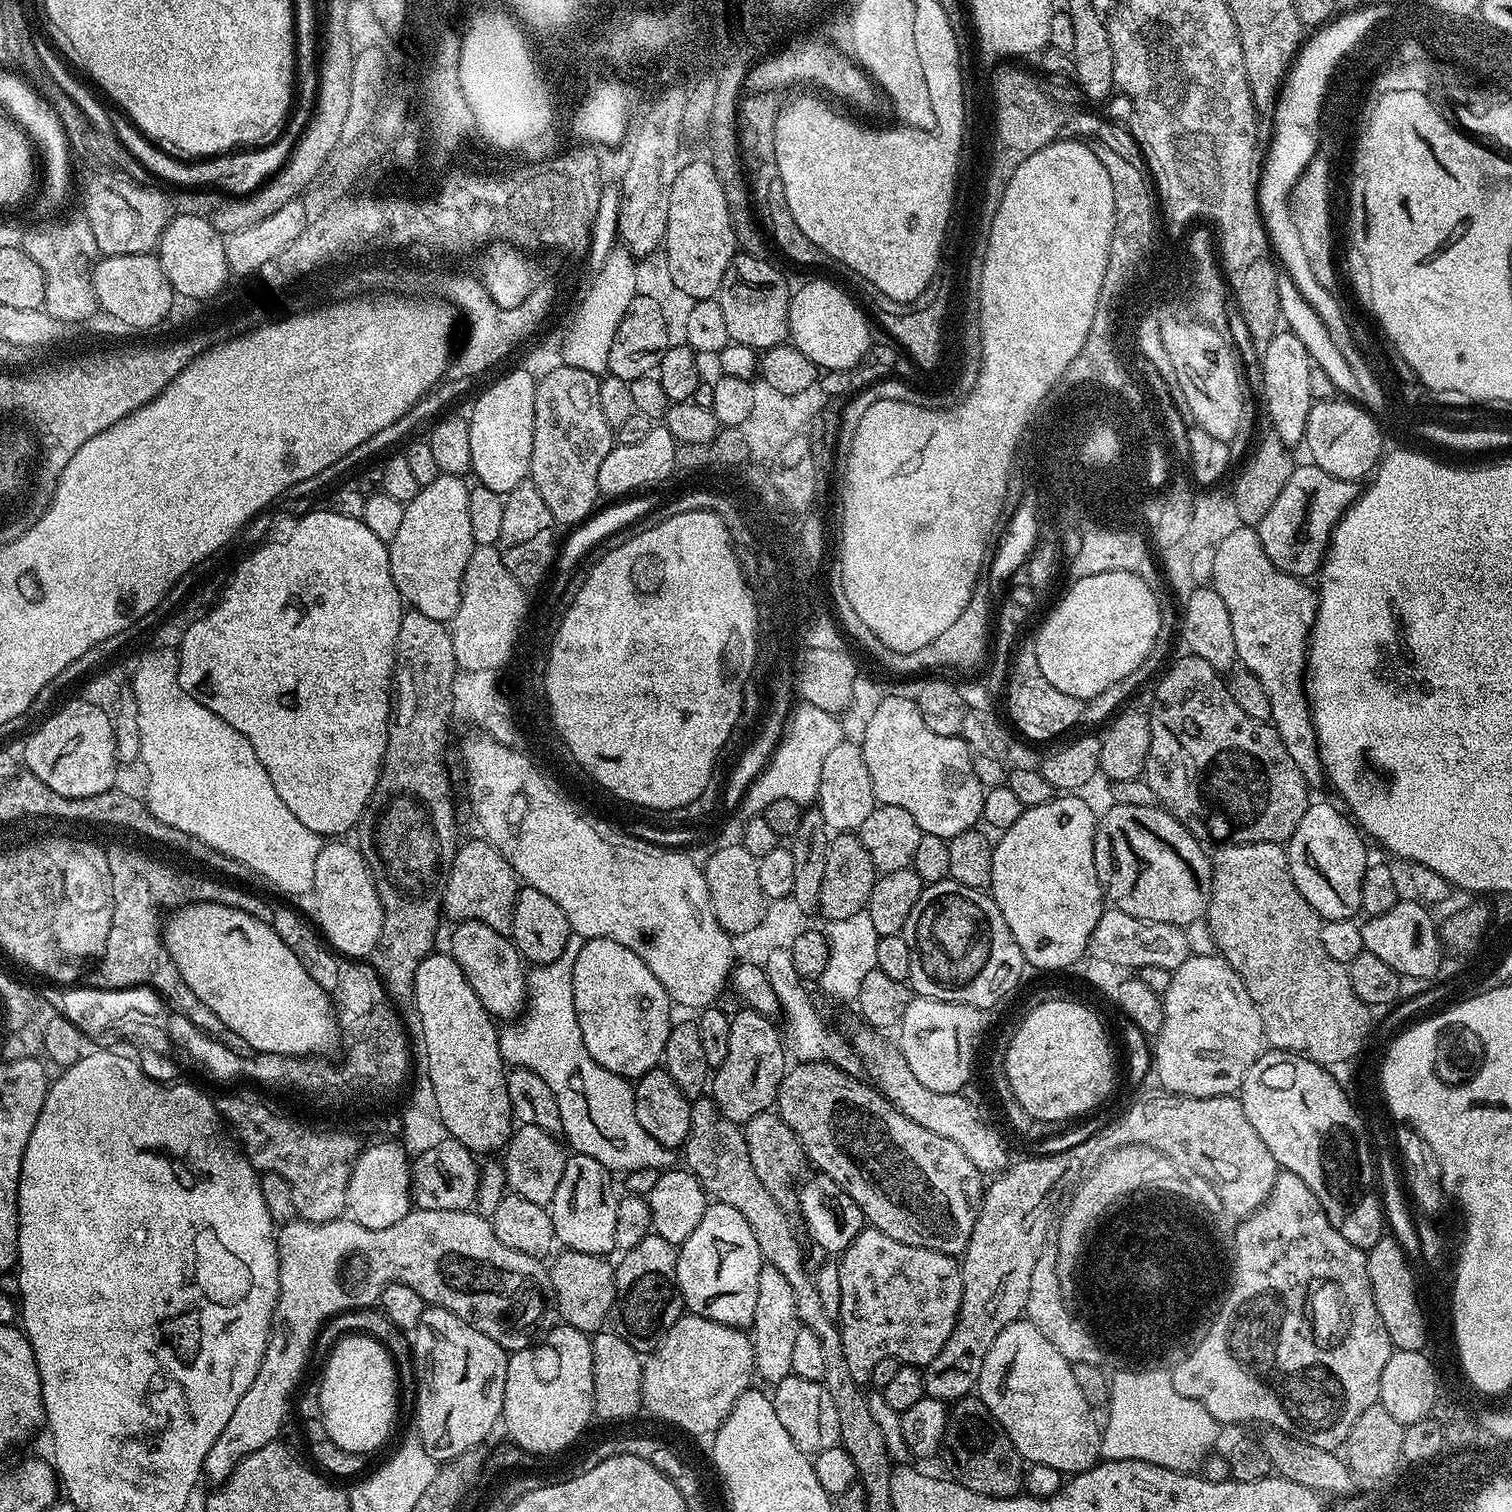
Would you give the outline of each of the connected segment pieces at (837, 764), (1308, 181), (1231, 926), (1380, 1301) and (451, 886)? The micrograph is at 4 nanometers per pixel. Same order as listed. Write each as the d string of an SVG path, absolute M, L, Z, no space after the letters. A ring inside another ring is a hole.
M846 738L834 746L834 750L830 750L826 762L822 762L822 778L818 782L816 800L826 828L833 833L855 833L862 822L870 818L872 811L878 807L878 801L870 782L864 749L859 743L851 744L851 739Z
M1318 154L1306 166L1302 178L1289 198L1289 210L1292 215L1295 229L1302 238L1302 247L1310 261L1314 278L1319 285L1335 289L1338 284L1336 269L1338 261L1332 257L1332 200L1328 197L1328 187L1332 184L1332 168L1328 165L1327 155Z
M1274 842L1225 843L1217 848L1220 849L1210 856L1212 897L1206 919L1214 934L1217 953L1240 975L1246 990L1250 990L1250 998L1254 998L1262 1014L1265 1041L1273 1049L1295 1052L1308 1060L1311 1057L1344 1060L1352 1055L1359 1048L1365 1025L1368 1025L1364 1003L1358 994L1354 994L1354 986L1350 986L1347 967L1334 962L1322 947L1322 918L1294 886L1285 845Z
M1385 1234L1384 1243L1374 1242L1374 1246L1367 1249L1366 1255L1368 1258L1366 1270L1374 1294L1374 1306L1378 1306L1382 1326L1386 1326L1386 1334L1390 1334L1393 1349L1397 1352L1416 1352L1416 1345L1420 1345L1421 1340L1424 1340L1424 1326L1421 1324L1420 1312L1416 1309L1416 1300L1413 1299L1411 1279L1407 1269L1410 1256L1404 1253L1403 1246L1390 1234Z
M477 838L459 845L444 881L442 912L452 922L477 920L498 932L511 933L518 877L510 862L487 840Z

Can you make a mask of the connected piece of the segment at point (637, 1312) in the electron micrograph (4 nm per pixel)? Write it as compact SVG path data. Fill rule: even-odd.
M649 1234L638 1242L638 1246L623 1253L619 1257L620 1265L615 1265L616 1303L610 1317L610 1328L641 1354L655 1350L660 1339L685 1311L684 1299L676 1286L677 1251L677 1245L666 1242L666 1238Z

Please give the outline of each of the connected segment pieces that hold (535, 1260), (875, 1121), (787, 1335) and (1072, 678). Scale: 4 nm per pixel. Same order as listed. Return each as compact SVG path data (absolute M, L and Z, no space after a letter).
M413 1207L404 1215L402 1222L394 1222L394 1226L386 1226L386 1230L370 1230L351 1218L321 1224L297 1218L279 1229L276 1249L280 1255L280 1293L272 1315L272 1329L262 1366L258 1366L258 1374L254 1374L250 1390L242 1394L218 1442L214 1442L214 1446L210 1446L210 1454L206 1454L203 1475L207 1479L209 1476L216 1486L223 1485L242 1458L281 1437L279 1434L288 1416L288 1399L296 1383L304 1376L304 1367L308 1364L308 1355L312 1352L312 1343L320 1327L339 1312L368 1308L371 1304L373 1307L388 1284L405 1284L410 1286L410 1290L418 1290L425 1305L450 1310L450 1314L462 1318L462 1322L498 1342L509 1354L529 1347L527 1328L534 1327L547 1314L548 1308L550 1312L552 1283L549 1265L541 1257L502 1246L494 1234L491 1219L487 1215L479 1216L476 1210L463 1212Z
M801 1062L797 1068L789 1067L785 1071L775 1107L778 1109L779 1116L786 1122L786 1126L790 1126L790 1130L794 1130L794 1134L800 1139L800 1144L804 1147L805 1157L811 1163L813 1160L820 1167L817 1169L823 1175L834 1178L834 1182L838 1182L838 1186L842 1186L842 1190L846 1190L846 1194L850 1194L850 1198L854 1198L854 1202L858 1202L865 1221L871 1227L882 1230L882 1234L890 1234L890 1238L898 1238L898 1242L906 1242L910 1246L929 1248L947 1256L956 1256L963 1253L968 1246L970 1234L976 1225L976 1213L980 1202L984 1199L984 1188L982 1183L980 1184L982 1174L974 1166L974 1162L970 1162L970 1158L966 1158L966 1154L962 1150L962 1146L958 1146L958 1142L950 1142L950 1138L942 1138L942 1134L934 1134L934 1130L926 1130L926 1126L918 1126L918 1122L906 1118L906 1114L902 1114L894 1108L891 1100L887 1100L883 1092L877 1090L871 1083L865 1082L863 1084L862 1081L856 1079L860 1078L843 1072L831 1062L821 1062L819 1064Z
M765 1264L758 1274L758 1303L754 1306L754 1318L750 1325L752 1337L752 1353L756 1363L754 1372L768 1383L774 1386L782 1382L782 1378L792 1375L792 1363L790 1357L794 1351L794 1342L798 1339L798 1330L802 1327L798 1318L798 1306L796 1295L786 1282L786 1277L774 1266Z
M1107 572L1106 574L1094 574L1087 580L1073 579L1071 581L1072 589L1064 596L1064 604L1055 607L1054 610L1049 611L1048 615L1051 616L1052 621L1046 621L1046 631L1042 637L1042 667L1044 673L1048 676L1048 681L1051 684L1056 684L1058 690L1062 692L1072 693L1074 699L1081 702L1091 702L1096 695L1102 694L1110 686L1115 683L1122 683L1128 675L1132 675L1143 662L1146 661L1148 655L1151 654L1154 642L1159 638L1162 631L1162 605L1158 599L1157 593L1150 590L1150 586L1146 586L1146 582L1142 582L1142 578L1138 578L1129 572Z

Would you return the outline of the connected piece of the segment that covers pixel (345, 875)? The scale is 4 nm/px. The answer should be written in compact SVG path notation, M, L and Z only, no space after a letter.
M324 842L318 850L318 858L314 862L314 886L311 895L316 896L315 927L319 935L333 949L337 948L339 955L344 958L368 958L372 951L377 951L382 922L384 921L384 907L376 889L376 879L372 876L366 858L361 854L355 843L340 844L344 842Z

